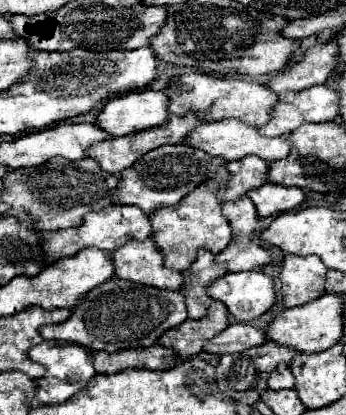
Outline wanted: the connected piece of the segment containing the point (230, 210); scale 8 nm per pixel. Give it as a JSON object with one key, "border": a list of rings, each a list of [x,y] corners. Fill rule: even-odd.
{"border":[[[248,196],[238,198],[236,202],[224,202],[222,212],[228,218],[234,238],[228,250],[222,250],[216,256],[216,262],[226,262],[230,272],[256,270],[272,262],[272,252],[254,240],[254,230],[258,224],[256,206]]]}

